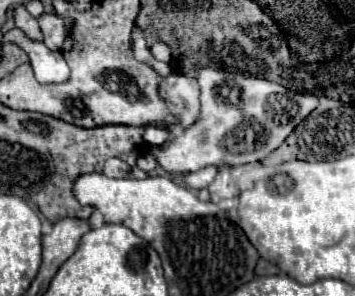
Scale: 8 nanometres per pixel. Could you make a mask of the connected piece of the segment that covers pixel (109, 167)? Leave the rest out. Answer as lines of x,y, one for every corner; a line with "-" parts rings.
108,158
104,164
104,174
110,178
146,178
148,174
136,166
128,166
120,158

